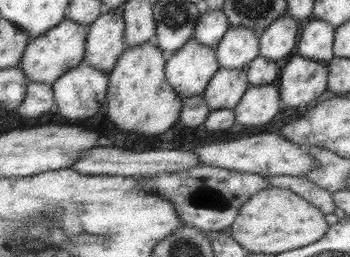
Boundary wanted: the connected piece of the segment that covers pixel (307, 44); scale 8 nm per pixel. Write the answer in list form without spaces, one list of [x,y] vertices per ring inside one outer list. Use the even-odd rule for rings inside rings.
[[[314,18],[314,20],[306,22],[306,26],[300,30],[296,52],[320,62],[320,64],[328,64],[333,57],[334,29],[330,24]]]

